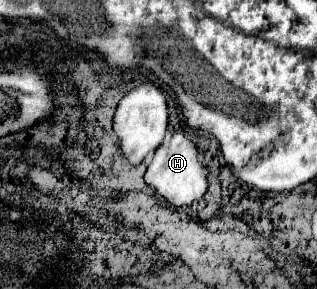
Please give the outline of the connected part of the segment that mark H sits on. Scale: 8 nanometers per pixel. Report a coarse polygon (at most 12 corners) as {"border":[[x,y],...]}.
{"border":[[185,130],[153,152],[145,182],[171,206],[207,190],[209,170]]}

